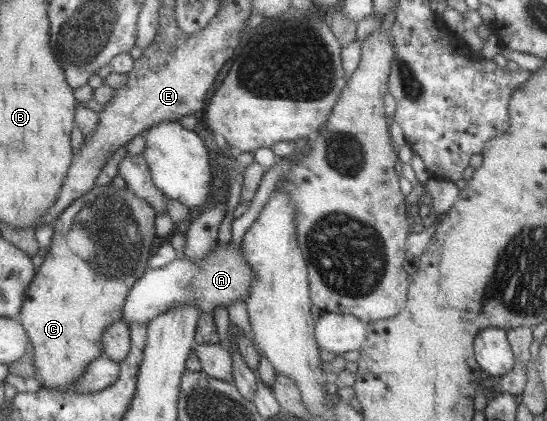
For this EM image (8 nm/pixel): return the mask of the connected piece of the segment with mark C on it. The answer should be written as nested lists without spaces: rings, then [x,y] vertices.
[[[106,184],[104,186],[94,185],[91,190],[83,193],[79,199],[75,199],[69,207],[65,207],[65,211],[51,223],[53,226],[52,240],[44,255],[43,263],[39,265],[35,276],[33,276],[33,280],[31,280],[31,283],[29,283],[29,286],[27,286],[24,292],[23,303],[21,304],[18,318],[30,341],[32,364],[35,368],[36,376],[40,379],[41,387],[63,389],[70,383],[75,383],[84,374],[88,363],[102,354],[102,333],[108,325],[121,319],[127,292],[147,269],[149,253],[153,252],[154,245],[157,243],[153,227],[155,217],[155,212],[153,212],[151,206],[147,202],[135,198],[135,195],[131,194],[131,191],[128,191],[126,186],[113,187]]]

